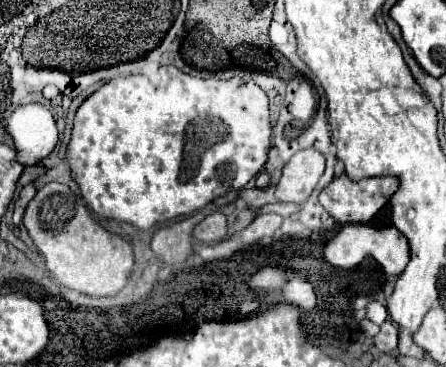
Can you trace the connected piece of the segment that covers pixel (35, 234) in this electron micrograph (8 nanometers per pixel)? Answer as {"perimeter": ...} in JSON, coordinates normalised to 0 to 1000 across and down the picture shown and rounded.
{"perimeter":[[[96,504],[65,548],[47,608],[65,629],[65,646],[87,689],[101,700],[105,733],[137,777],[209,809],[244,809],[271,793],[271,782],[285,771],[298,728],[294,668],[213,608],[186,553],[186,537],[173,531],[155,504]]]}

